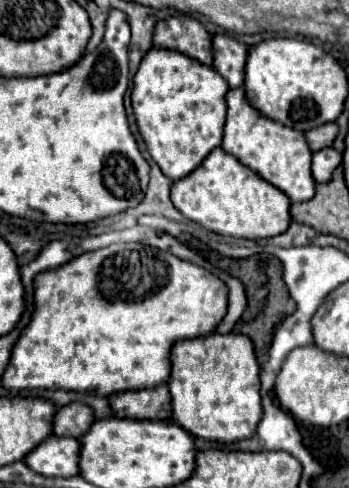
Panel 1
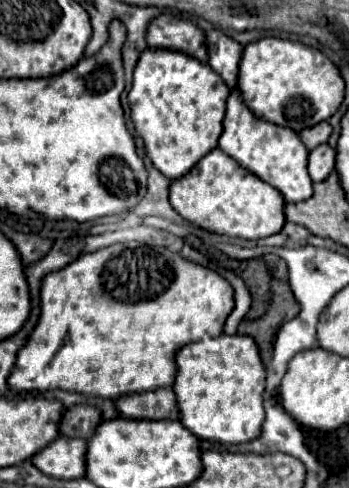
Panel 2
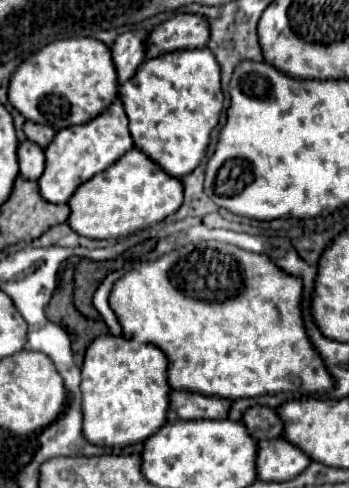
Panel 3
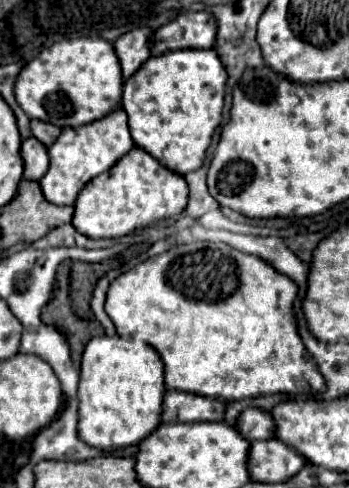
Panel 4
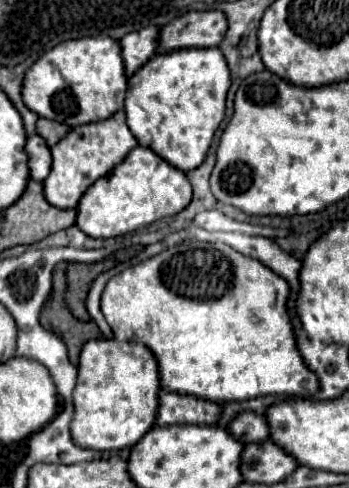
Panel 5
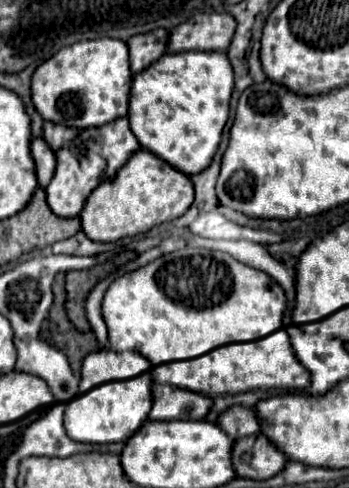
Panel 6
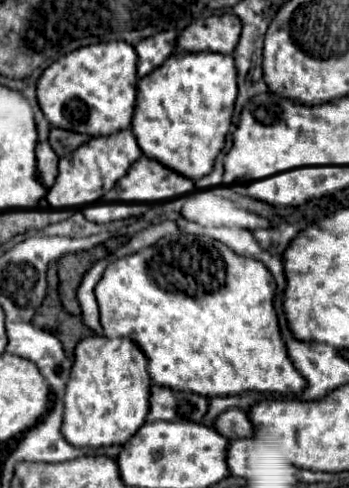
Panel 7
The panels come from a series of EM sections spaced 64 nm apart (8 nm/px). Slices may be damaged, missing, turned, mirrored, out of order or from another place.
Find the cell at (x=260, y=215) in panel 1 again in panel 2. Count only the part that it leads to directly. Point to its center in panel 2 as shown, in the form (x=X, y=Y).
(x=220, y=196)

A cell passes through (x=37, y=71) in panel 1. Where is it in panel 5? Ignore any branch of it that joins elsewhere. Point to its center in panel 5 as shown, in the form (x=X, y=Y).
(x=339, y=26)

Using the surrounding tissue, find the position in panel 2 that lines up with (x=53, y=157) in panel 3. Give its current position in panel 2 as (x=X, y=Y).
(x=295, y=157)

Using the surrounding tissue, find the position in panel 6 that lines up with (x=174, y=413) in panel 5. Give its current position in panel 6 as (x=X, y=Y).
(x=172, y=405)

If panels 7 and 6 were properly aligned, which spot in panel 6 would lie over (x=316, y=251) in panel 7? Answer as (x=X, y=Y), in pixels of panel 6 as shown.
(x=319, y=262)

